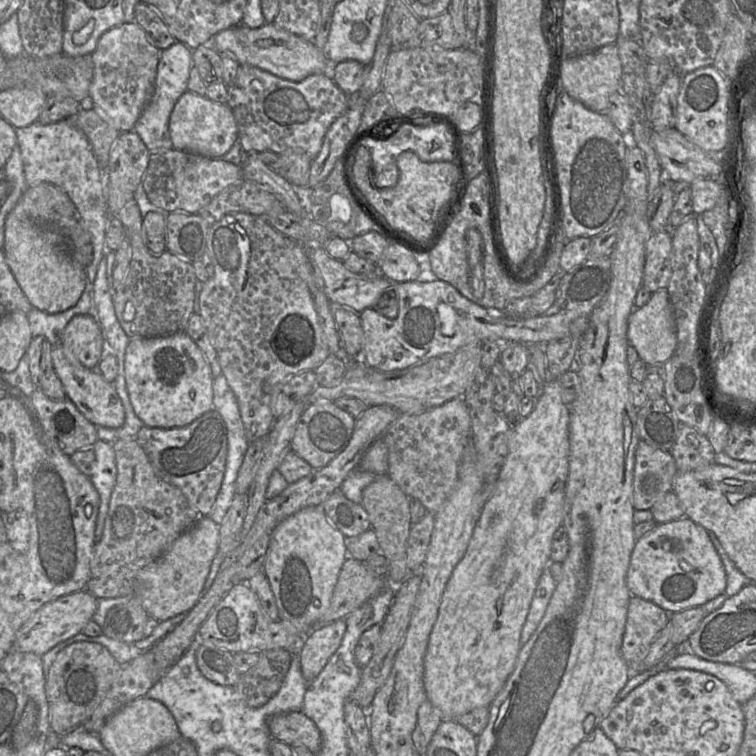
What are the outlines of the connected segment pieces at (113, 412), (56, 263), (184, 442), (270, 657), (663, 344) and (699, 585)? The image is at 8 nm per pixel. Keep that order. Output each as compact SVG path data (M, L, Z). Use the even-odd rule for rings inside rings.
M61 343L51 352L53 369L59 377L66 398L71 400L84 417L95 426L117 429L125 422L125 410L113 383L105 380L101 373L82 366L73 356L67 356Z
M21 198L6 216L3 252L24 295L40 311L64 312L77 304L86 288L86 268L70 255L65 236L53 227L33 221L22 206Z
M211 409L183 427L143 426L136 440L145 451L155 473L165 482L178 487L197 509L200 517L208 516L222 485L228 453L227 427L221 415Z
M285 649L263 651L257 664L240 675L233 688L248 707L260 708L279 691L291 661L292 655Z
M666 288L651 293L643 307L632 311L628 318L627 339L646 365L663 365L674 355L677 345L676 325Z
M683 517L657 524L646 536L636 540L626 575L633 596L651 601L669 614L693 607L702 607L724 594L726 572L707 531Z

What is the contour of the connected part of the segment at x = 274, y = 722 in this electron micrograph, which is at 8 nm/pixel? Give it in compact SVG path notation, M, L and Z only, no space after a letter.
M301 711L274 715L269 718L268 727L272 739L289 746L304 745L314 755L322 748L318 728Z

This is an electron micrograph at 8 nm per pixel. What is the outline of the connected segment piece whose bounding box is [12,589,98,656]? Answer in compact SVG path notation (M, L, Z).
M87 589L45 603L17 631L12 649L31 652L39 656L44 655L60 642L81 633L87 623L92 620L97 604L98 599Z

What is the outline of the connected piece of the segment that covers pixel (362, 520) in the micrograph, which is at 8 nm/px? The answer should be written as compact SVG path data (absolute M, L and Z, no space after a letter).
M339 490L332 493L322 503L321 508L331 524L344 537L357 537L371 528L371 523L364 507L347 499Z

